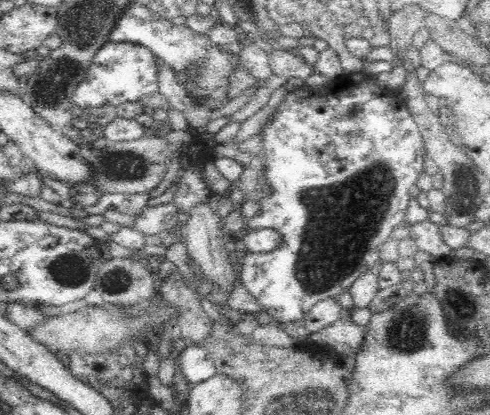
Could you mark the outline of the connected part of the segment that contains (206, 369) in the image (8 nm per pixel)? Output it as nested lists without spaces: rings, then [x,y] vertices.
[[[190,344],[186,346],[186,350],[180,352],[178,368],[184,373],[184,377],[192,386],[212,378],[217,373],[213,358],[209,355],[207,349],[204,346]]]

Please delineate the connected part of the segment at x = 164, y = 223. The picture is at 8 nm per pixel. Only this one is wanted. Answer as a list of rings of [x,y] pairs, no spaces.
[[[172,203],[158,204],[156,206],[145,205],[142,214],[135,218],[130,227],[142,234],[156,234],[160,236],[165,230],[177,227],[179,210]]]

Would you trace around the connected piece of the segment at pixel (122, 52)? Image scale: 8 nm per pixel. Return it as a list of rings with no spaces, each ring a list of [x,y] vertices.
[[[108,41],[93,56],[86,76],[78,84],[71,103],[86,110],[100,108],[105,104],[118,107],[125,102],[141,101],[144,96],[160,90],[157,62],[157,56],[145,46],[132,42]]]

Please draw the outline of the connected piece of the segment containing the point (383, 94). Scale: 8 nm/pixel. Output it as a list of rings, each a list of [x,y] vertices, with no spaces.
[[[358,77],[347,86],[332,90],[323,89],[317,93],[316,90],[310,88],[308,85],[298,88],[293,92],[290,92],[286,99],[281,103],[281,106],[276,108],[272,114],[274,117],[272,120],[266,120],[262,124],[262,128],[259,130],[262,133],[263,150],[262,154],[265,157],[266,164],[264,174],[266,176],[267,184],[272,185],[272,192],[265,194],[260,199],[260,209],[256,215],[254,215],[250,222],[249,227],[251,230],[259,228],[270,228],[282,233],[284,243],[278,246],[276,250],[267,252],[265,255],[250,254],[245,252],[242,257],[242,263],[240,266],[240,280],[241,285],[256,298],[256,302],[260,306],[264,306],[264,310],[267,310],[273,318],[276,318],[278,324],[294,324],[294,322],[302,323],[306,314],[310,312],[310,308],[320,302],[320,300],[328,300],[328,298],[335,298],[338,294],[342,294],[345,290],[352,286],[352,283],[362,276],[368,268],[372,268],[379,260],[380,247],[384,242],[392,236],[392,232],[398,227],[399,224],[410,225],[410,237],[416,242],[418,249],[431,254],[436,260],[444,258],[450,254],[451,248],[445,244],[442,239],[439,230],[439,224],[430,220],[424,224],[410,223],[406,221],[406,210],[408,210],[410,200],[410,189],[415,187],[418,177],[424,171],[424,159],[427,152],[425,144],[418,128],[415,123],[412,113],[409,108],[406,107],[405,101],[400,96],[400,93],[388,88],[376,87],[374,83],[370,83],[367,77]]]

